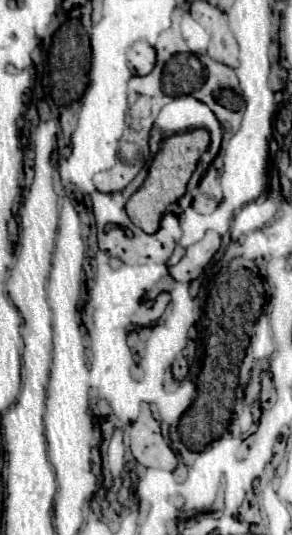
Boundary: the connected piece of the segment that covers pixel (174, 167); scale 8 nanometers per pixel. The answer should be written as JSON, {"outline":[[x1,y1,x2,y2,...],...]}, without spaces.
{"outline":[[206,129,176,133,176,135,166,137,160,143,160,151,154,155,144,183,126,203,126,213,134,225,138,225,146,233,154,233,158,229,160,217,166,211,166,207,176,203,186,193,186,183,188,183,192,171,196,169,200,155,208,149,208,143,210,143,210,135]]}

